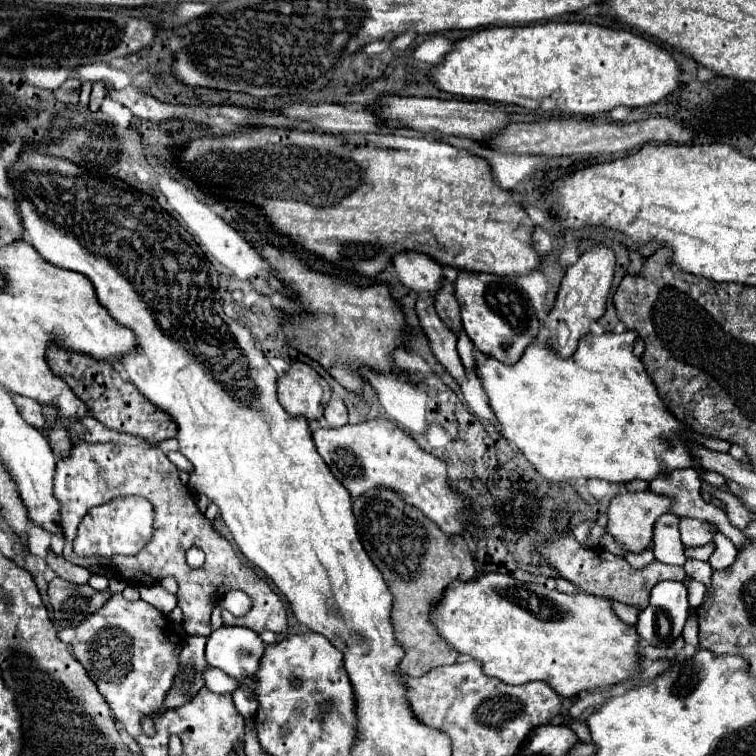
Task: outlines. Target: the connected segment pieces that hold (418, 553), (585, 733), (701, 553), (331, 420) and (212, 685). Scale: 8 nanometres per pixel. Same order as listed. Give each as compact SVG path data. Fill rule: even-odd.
M389 489L369 491L353 499L353 513L361 543L375 567L383 573L385 583L393 593L391 621L397 641L405 649L401 671L409 677L421 677L435 667L455 663L459 653L439 637L431 621L431 609L443 597L443 591L449 587L449 583L455 579L471 581L477 577L475 561L465 537L445 535L417 507L407 505Z
M569 721L567 725L569 725L569 727L575 731L575 735L577 735L581 741L587 741L587 743L591 743L589 729L587 729L587 725L585 725L583 721Z
M707 543L705 547L697 547L697 549L685 549L685 557L689 557L689 559L709 559L711 557L711 553L715 551L715 543Z
M331 399L325 407L325 421L329 423L329 427L343 427L347 425L347 407L341 399Z
M207 667L205 669L205 683L207 683L207 689L209 691L215 691L215 693L231 693L239 687L239 681L235 681L235 677L215 669L215 667Z

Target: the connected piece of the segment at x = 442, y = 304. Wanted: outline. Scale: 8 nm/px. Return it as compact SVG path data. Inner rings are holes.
M443 283L443 287L439 289L437 293L437 299L435 299L435 309L439 313L439 317L443 319L443 323L455 333L459 335L463 331L463 323L459 319L459 301L455 299L455 293L453 293L453 285L451 283Z

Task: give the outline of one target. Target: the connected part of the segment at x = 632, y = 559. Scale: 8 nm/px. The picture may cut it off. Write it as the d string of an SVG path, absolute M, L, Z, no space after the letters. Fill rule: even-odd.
M645 550L643 553L639 554L627 553L625 558L628 563L635 569L644 568L655 560L653 551L650 550Z

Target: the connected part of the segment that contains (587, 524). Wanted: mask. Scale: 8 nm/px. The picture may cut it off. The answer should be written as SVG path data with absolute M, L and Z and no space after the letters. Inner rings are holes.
M584 521L578 524L573 530L572 533L576 540L583 546L586 545L587 537L589 536L589 531L593 527L594 523L591 521Z

